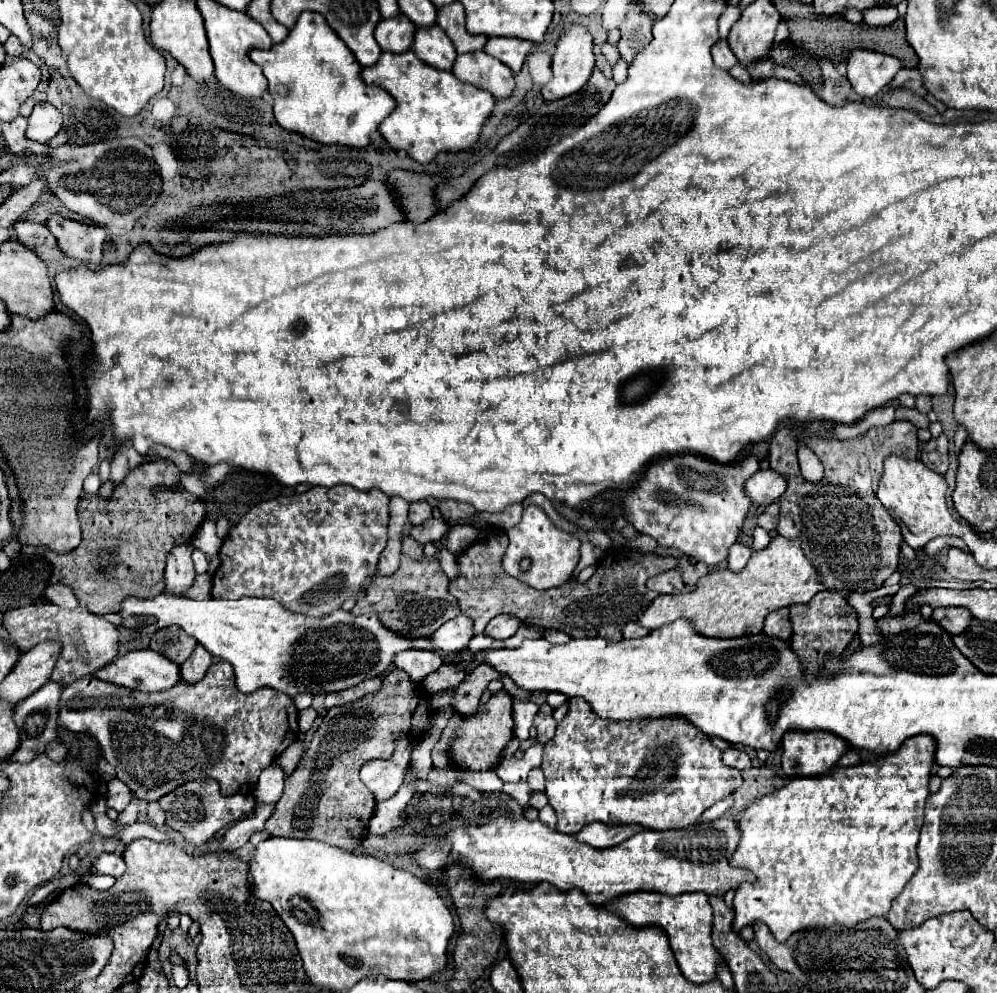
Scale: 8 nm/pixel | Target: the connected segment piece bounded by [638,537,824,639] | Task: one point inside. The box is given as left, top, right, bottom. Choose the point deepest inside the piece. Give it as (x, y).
(724, 604)

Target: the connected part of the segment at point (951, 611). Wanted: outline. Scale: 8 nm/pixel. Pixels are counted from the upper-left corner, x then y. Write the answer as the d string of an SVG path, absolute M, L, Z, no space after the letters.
M936 607L932 619L952 635L960 635L972 623L970 611L966 607Z

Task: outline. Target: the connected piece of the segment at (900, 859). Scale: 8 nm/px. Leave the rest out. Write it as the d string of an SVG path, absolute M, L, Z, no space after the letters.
M914 735L912 739L908 739L908 743L904 743L904 747L900 747L900 751L888 753L875 763L862 763L847 768L835 767L828 771L828 775L820 775L816 779L792 779L782 789L776 789L776 791L768 793L768 795L756 799L750 807L746 807L746 811L742 813L742 819L740 819L742 839L740 839L740 845L738 845L738 849L736 849L736 853L732 855L730 861L732 861L734 867L744 867L744 869L754 871L756 883L752 883L752 885L742 883L736 889L736 897L734 897L734 931L740 931L742 927L746 927L746 925L750 925L754 921L762 921L762 923L768 925L772 935L780 943L784 943L784 939L788 939L792 933L796 933L800 929L806 929L806 927L828 927L828 925L846 925L846 927L850 927L850 925L856 925L860 921L866 921L870 917L888 915L892 899L904 889L904 885L910 881L910 877L918 869L916 845L918 845L920 829L924 825L924 805L926 805L926 799L930 795L928 781L930 781L932 763L934 763L932 751L936 751L936 739L932 739L932 735Z

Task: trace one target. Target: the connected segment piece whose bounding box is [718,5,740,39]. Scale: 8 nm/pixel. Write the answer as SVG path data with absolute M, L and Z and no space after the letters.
M728 5L726 11L722 13L720 17L720 39L726 39L728 37L728 31L732 29L732 25L740 19L740 9L736 5Z

